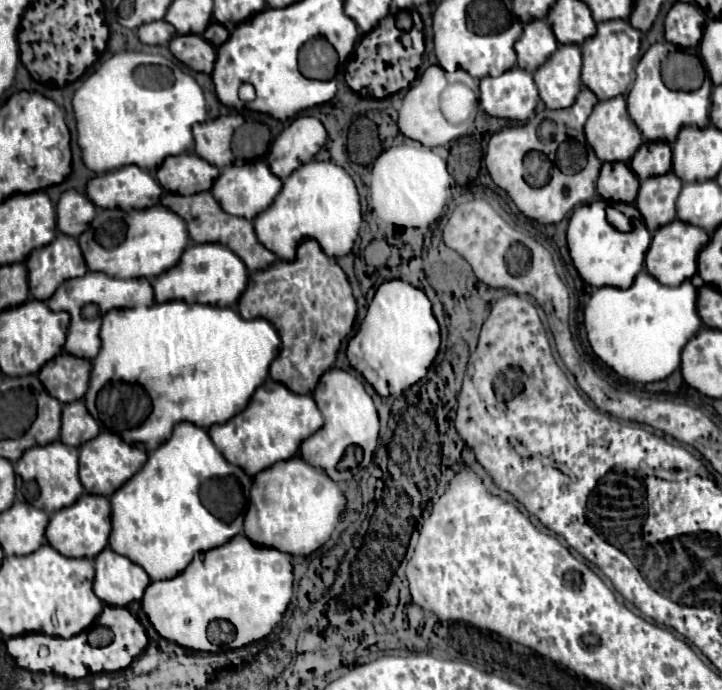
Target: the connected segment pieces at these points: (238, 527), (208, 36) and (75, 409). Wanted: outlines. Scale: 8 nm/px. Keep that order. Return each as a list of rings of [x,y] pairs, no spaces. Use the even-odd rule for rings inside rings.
[[[178,423],[172,437],[152,451],[144,467],[110,497],[110,547],[144,567],[152,581],[172,579],[198,551],[220,547],[242,533],[250,485],[252,477],[224,459],[206,429]],[[222,505],[226,509],[218,509]]]
[[[212,21],[212,23],[208,25],[208,29],[204,31],[202,37],[204,37],[208,43],[212,43],[214,47],[218,47],[218,45],[222,45],[222,43],[228,39],[228,31],[226,31],[220,23]]]
[[[84,401],[64,405],[64,409],[62,409],[62,431],[60,431],[60,439],[64,445],[80,447],[88,439],[94,439],[98,433],[100,433],[100,427],[92,419],[92,415],[88,415]]]

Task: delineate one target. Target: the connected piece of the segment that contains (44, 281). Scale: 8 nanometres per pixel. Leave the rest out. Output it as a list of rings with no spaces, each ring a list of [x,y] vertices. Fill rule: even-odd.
[[[58,233],[48,247],[32,251],[26,269],[30,295],[40,301],[48,301],[64,279],[80,277],[88,271],[78,241],[64,233]]]

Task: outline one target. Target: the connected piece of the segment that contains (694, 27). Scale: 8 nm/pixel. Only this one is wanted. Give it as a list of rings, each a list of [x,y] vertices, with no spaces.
[[[674,3],[666,15],[666,39],[678,47],[696,47],[704,31],[704,15],[696,5]]]

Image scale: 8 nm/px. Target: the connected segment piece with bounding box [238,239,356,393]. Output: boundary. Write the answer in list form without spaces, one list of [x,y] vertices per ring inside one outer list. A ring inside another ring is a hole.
[[[308,239],[298,247],[294,261],[276,261],[276,263],[272,263],[272,267],[250,275],[248,287],[246,287],[244,295],[240,297],[238,311],[244,319],[256,319],[256,317],[268,319],[276,327],[276,331],[282,339],[282,349],[280,349],[280,355],[272,361],[270,377],[278,383],[284,383],[294,393],[312,393],[320,375],[334,365],[340,343],[354,325],[356,299],[354,299],[352,287],[350,287],[344,271],[338,267],[338,263],[334,259],[326,257],[316,241]]]

